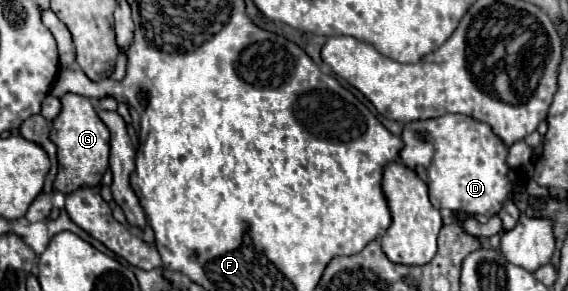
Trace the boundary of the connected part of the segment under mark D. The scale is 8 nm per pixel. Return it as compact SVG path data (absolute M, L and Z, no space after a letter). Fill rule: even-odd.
M444 114L432 120L416 120L404 126L404 148L400 160L418 172L430 186L430 202L442 210L462 212L466 216L494 216L512 200L512 188L518 172L506 162L508 146L492 132L486 122L464 114Z

